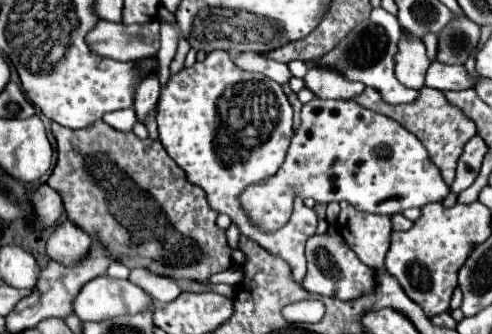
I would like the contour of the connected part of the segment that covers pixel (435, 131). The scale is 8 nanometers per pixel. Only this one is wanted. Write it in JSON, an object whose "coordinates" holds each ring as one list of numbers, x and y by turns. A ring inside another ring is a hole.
{"coordinates":[[423,86,419,90,419,98,415,102,409,102,409,104,385,104,381,100,381,96,373,90,373,88,365,88,359,96,353,98,353,102,365,106,365,108,371,108,379,114,385,114,393,120,397,120,401,126,405,126,409,132,413,132,421,144,427,148,429,152,429,158,439,166,441,170,441,176,447,184,451,184,453,176,455,176,455,164,457,164,457,158,461,156,463,152,463,144,475,136,475,124,469,122,461,112,459,108,451,106,445,102,445,96,439,92,439,90,433,90,429,86]]}

